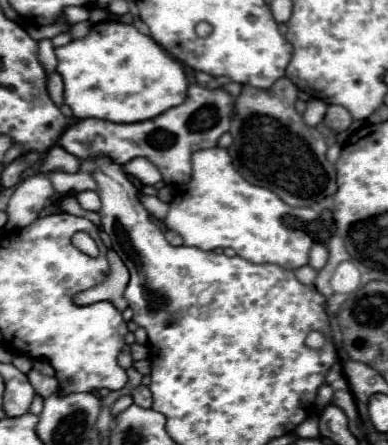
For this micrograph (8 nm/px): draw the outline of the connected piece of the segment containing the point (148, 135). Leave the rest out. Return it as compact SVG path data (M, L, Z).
M191 85L187 91L187 99L141 123L119 125L101 119L81 119L69 125L57 145L63 147L67 153L75 155L77 159L97 159L107 157L113 163L127 163L135 157L145 157L161 169L163 181L167 185L183 185L191 179L191 155L199 149L209 149L217 145L217 139L229 131L233 115L233 97L223 89L205 89L199 85Z

